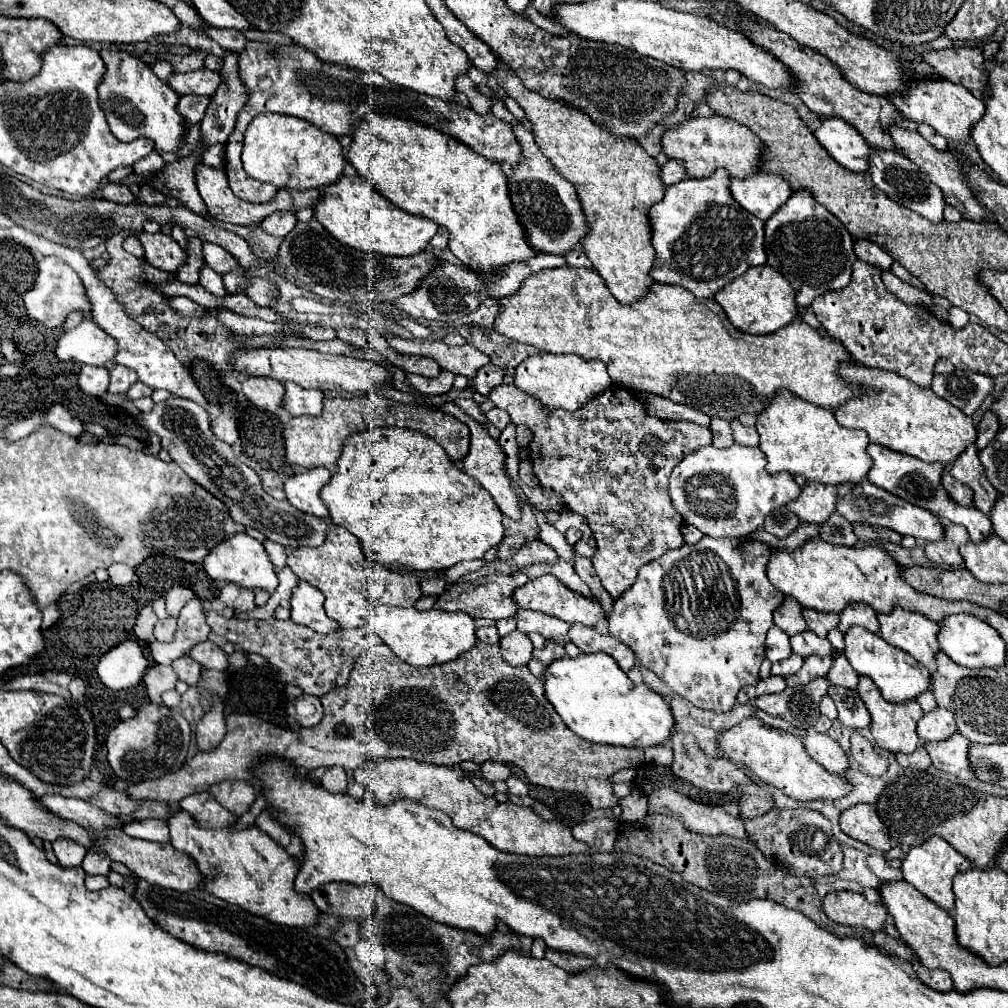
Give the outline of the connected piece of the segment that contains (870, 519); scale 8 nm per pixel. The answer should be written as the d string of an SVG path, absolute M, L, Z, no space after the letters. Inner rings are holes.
M862 481L862 485L852 487L852 491L838 501L836 511L842 517L846 517L850 523L860 521L860 523L876 525L876 527L888 527L888 529L898 531L900 535L912 535L912 537L924 539L928 543L944 539L944 525L934 513L928 513L928 509L916 507L916 505L912 505L912 503L908 503L888 491L882 491L880 487L872 485L870 481Z

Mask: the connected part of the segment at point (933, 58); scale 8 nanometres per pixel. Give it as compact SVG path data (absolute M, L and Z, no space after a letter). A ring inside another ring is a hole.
M950 47L930 51L922 59L948 81L966 87L976 97L988 87L986 59L980 47Z

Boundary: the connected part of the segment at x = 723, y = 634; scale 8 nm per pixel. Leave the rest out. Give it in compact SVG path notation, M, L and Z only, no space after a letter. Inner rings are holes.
M702 537L696 545L684 543L680 549L664 553L660 559L642 565L636 583L616 599L608 619L610 635L632 647L640 665L654 671L674 693L692 705L728 713L736 705L738 691L758 683L758 671L766 659L766 633L774 625L774 613L784 603L784 593L766 575L772 553L768 543L730 537Z

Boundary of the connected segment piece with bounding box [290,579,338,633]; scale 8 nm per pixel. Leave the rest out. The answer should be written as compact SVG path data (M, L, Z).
M298 581L298 585L292 589L290 599L290 617L292 621L306 625L318 633L332 633L338 629L336 621L328 619L324 613L324 595L308 581Z

